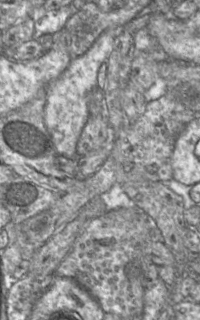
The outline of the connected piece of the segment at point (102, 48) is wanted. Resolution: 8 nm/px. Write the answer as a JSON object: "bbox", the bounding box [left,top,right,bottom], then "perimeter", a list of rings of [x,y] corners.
{"bbox":[45,29,119,159],"perimeter":[[[109,29],[104,31],[83,55],[73,57],[67,69],[46,87],[45,124],[57,155],[71,159],[77,157],[77,142],[90,117],[87,95],[98,88],[98,70],[112,53],[114,40],[119,30]]]}

